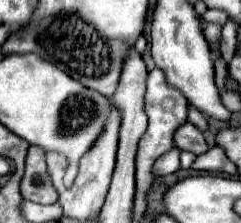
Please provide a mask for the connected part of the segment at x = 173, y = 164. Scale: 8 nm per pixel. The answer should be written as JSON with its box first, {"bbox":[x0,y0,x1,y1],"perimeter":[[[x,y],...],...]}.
{"bbox":[153,147,179,175],"perimeter":[[[173,147],[173,149],[169,149],[165,155],[161,155],[157,161],[155,161],[155,167],[153,167],[153,171],[155,171],[155,175],[169,175],[169,173],[175,173],[177,169],[179,169],[179,149],[177,147]]]}

